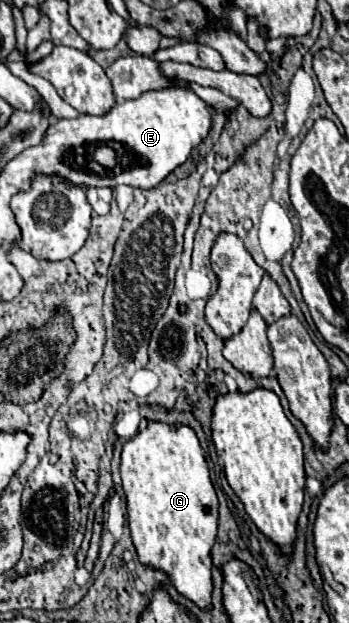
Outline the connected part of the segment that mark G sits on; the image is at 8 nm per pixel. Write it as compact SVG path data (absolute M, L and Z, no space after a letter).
M150 421L146 429L124 443L120 475L128 503L132 543L140 561L168 573L174 587L198 607L210 607L210 549L218 529L218 499L196 433L188 425Z

